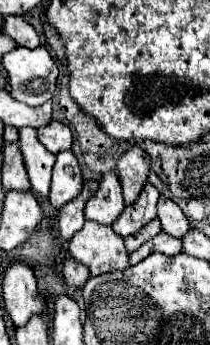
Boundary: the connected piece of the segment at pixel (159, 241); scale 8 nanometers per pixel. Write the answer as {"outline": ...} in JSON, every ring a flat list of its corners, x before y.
{"outline":[[159,232,155,238,151,238,149,242,145,242,139,250,131,252,129,254,129,262,131,264,139,264,141,260,145,260,153,252,163,252,167,256,175,256,175,254,183,252,183,242,179,238,171,238,165,232]]}

